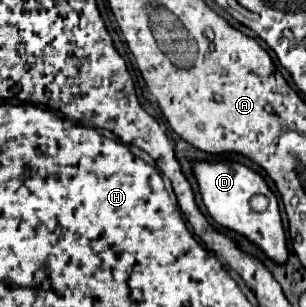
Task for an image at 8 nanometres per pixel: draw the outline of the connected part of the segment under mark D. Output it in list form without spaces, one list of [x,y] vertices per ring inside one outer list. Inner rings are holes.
[[[216,156],[214,160],[196,160],[192,162],[192,172],[194,178],[200,186],[200,194],[204,200],[204,206],[208,210],[208,214],[222,226],[246,236],[250,242],[258,244],[266,256],[270,256],[272,260],[284,264],[288,258],[288,250],[286,250],[286,236],[284,236],[284,228],[282,228],[282,218],[280,218],[280,210],[278,210],[278,202],[276,196],[270,192],[266,180],[252,168],[240,164],[238,160],[226,158],[226,156]],[[254,194],[264,194],[268,196],[270,204],[266,208],[266,212],[256,214],[250,210],[250,198]]]

